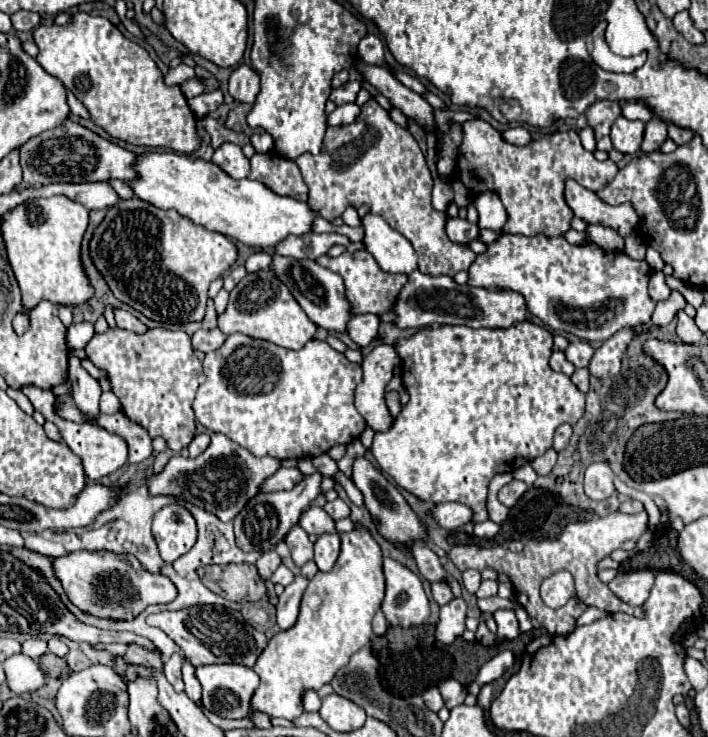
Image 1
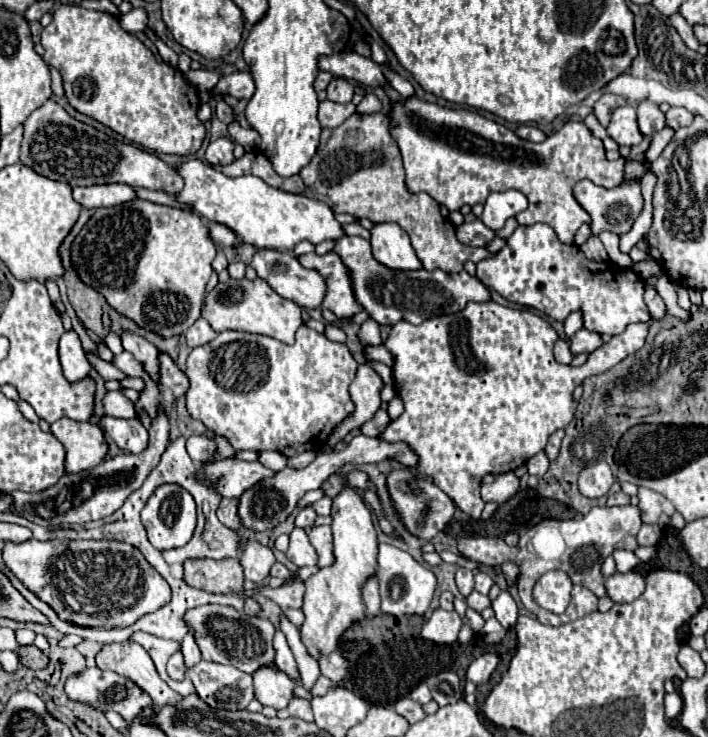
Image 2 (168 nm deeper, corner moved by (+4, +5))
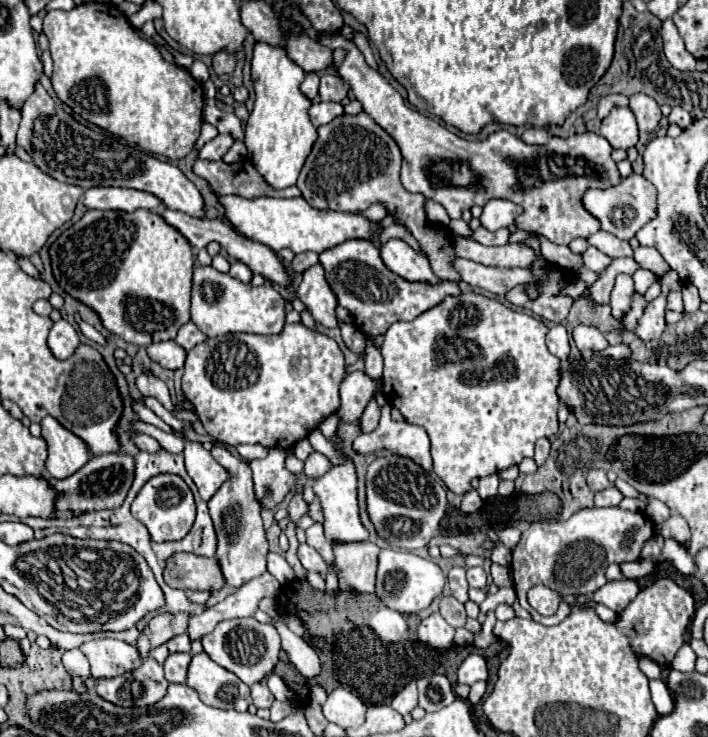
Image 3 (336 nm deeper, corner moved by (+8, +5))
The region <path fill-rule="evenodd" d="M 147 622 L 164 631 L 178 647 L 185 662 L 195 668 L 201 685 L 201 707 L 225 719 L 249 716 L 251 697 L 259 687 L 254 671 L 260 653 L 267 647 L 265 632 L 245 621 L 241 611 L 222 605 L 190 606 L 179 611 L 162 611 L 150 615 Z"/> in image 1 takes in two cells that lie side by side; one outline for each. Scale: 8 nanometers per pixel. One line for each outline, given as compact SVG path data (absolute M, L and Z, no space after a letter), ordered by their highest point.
M222 605L190 606L179 611L162 611L150 615L147 622L164 631L180 647L185 662L194 668L228 663L253 668L269 640L265 632L256 630L245 621L241 611Z
M237 663L203 665L195 668L195 676L201 685L201 707L225 719L249 716L251 697L259 687L259 677L251 667Z

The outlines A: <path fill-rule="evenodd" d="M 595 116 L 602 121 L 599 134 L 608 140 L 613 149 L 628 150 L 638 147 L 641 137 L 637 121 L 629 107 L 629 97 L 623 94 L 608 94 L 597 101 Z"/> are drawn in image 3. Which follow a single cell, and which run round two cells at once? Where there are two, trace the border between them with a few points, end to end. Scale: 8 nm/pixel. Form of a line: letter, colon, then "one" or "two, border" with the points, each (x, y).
A: two, border (628, 107), (615, 106), (603, 120)

